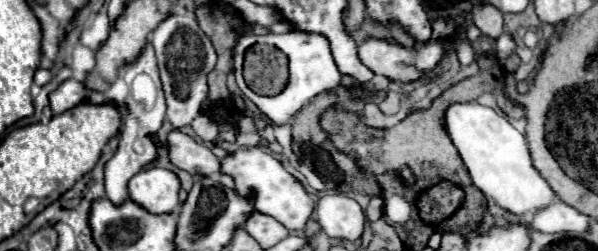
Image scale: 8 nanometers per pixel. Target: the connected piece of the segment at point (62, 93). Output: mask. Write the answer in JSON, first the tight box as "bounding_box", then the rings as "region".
{"bounding_box":[48,80,108,114],"region":[[[64,80],[54,92],[50,92],[48,96],[50,100],[50,108],[54,114],[62,114],[70,108],[74,108],[76,104],[80,104],[80,100],[88,100],[92,104],[104,104],[108,102],[108,98],[100,92],[86,92],[82,82],[74,82],[74,80]]]}

